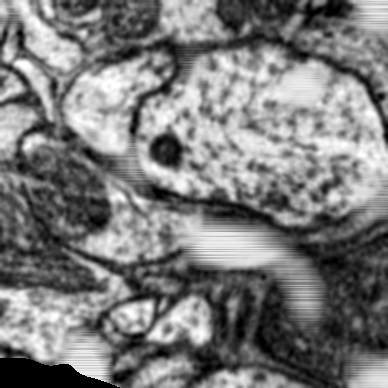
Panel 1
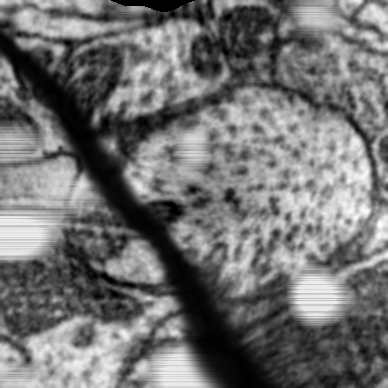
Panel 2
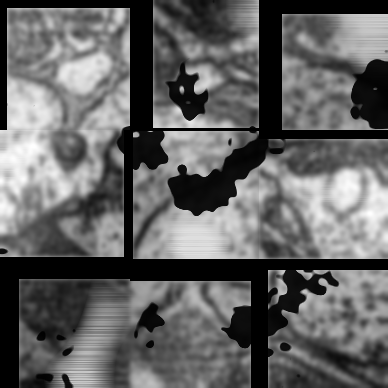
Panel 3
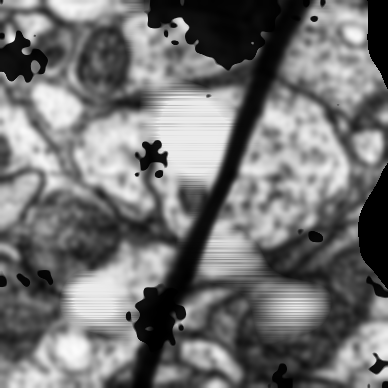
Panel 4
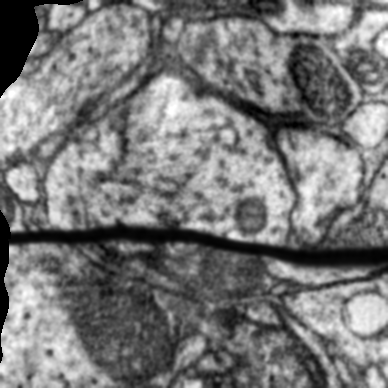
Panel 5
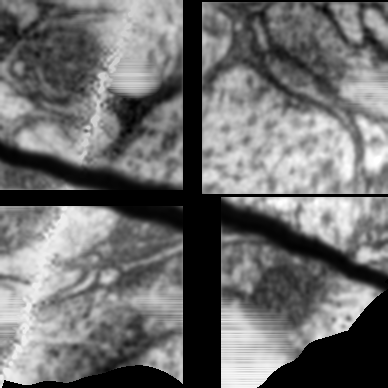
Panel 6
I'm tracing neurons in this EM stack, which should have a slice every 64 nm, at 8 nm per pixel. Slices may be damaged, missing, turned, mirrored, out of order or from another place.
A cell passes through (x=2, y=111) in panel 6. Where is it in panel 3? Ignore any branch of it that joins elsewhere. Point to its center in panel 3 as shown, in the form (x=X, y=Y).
(x=80, y=76)

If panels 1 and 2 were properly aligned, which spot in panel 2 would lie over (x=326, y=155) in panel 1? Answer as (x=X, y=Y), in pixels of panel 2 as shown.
(x=318, y=188)

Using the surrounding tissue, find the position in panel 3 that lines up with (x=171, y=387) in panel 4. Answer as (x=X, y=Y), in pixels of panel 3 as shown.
(x=223, y=110)

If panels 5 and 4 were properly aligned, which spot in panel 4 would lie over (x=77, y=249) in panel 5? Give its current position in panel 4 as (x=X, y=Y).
(x=329, y=247)

